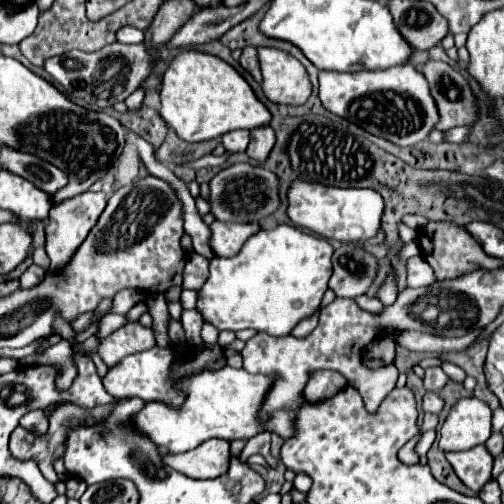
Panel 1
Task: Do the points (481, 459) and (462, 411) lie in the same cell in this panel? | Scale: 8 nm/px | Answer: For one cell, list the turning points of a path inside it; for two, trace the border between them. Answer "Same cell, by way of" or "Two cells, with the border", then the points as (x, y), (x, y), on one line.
Two cells, with the border (446, 453), (452, 451), (465, 451), (469, 448), (477, 447), (478, 445), (484, 445)

